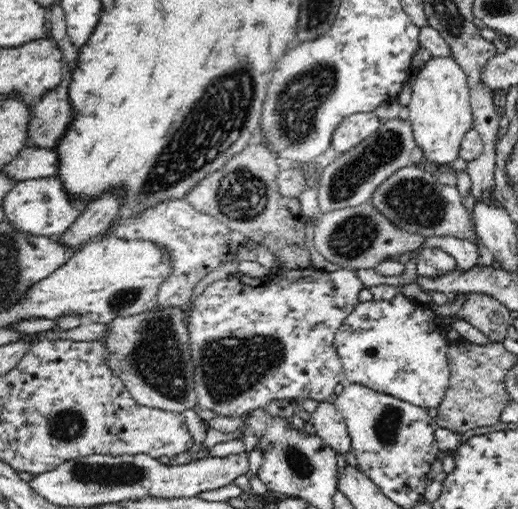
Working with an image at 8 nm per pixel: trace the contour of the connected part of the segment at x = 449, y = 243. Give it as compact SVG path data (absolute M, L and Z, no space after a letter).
M431 237L424 242L424 247L437 247L447 252L455 258L456 268L463 271L478 265L480 253L477 245L471 241L453 237Z

